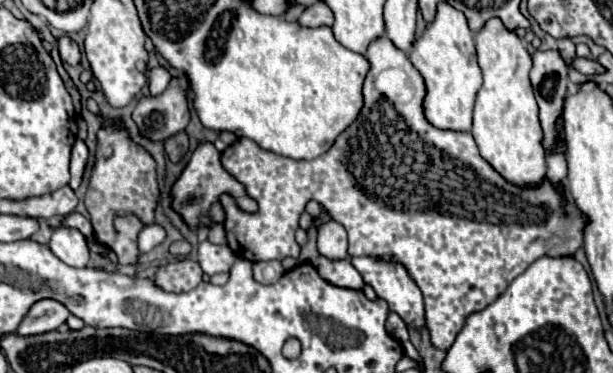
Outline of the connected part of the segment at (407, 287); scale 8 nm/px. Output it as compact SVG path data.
M353 257L351 263L363 275L365 283L369 283L407 325L417 329L425 325L423 295L415 281L405 273L403 265L375 261L371 257Z

